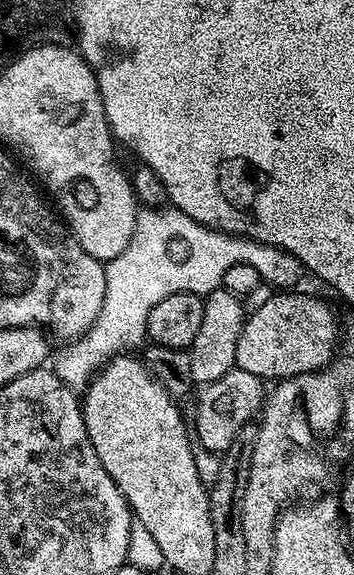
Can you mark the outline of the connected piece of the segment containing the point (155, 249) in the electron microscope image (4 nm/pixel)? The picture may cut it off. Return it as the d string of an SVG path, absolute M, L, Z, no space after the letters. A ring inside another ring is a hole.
M173 206L142 208L132 230L132 238L128 246L124 246L124 252L105 261L104 306L96 322L92 322L81 340L59 347L62 348L59 352L57 349L52 360L52 371L69 388L85 389L108 361L115 356L138 350L134 348L143 347L147 339L148 314L152 314L152 310L156 310L156 306L164 302L164 298L172 298L172 294L181 292L191 292L205 298L222 287L224 274L232 266L252 266L252 270L260 274L262 283L275 290L297 289L301 285L298 283L302 276L304 277L302 263L282 248L262 244L248 236L236 236L216 228L204 227ZM174 232L202 232L202 272L198 268L191 272L186 269L186 256L178 252L178 236Z

